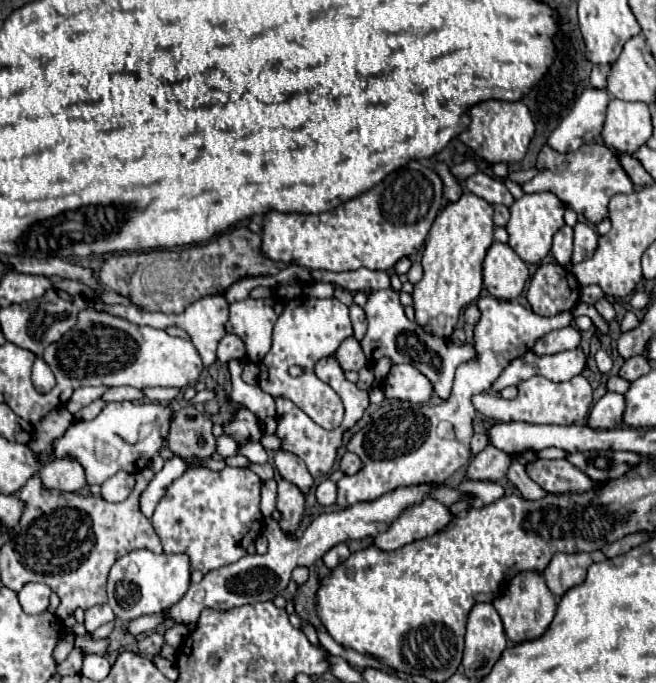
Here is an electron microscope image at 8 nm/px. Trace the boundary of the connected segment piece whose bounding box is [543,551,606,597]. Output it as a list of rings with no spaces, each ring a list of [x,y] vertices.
[[[601,551],[573,553],[573,555],[557,553],[551,559],[549,567],[543,571],[545,583],[551,589],[551,593],[555,593],[557,597],[563,597],[563,593],[567,593],[567,589],[573,589],[575,585],[583,583],[583,577],[587,575],[587,569],[593,563],[605,559],[606,557]]]

